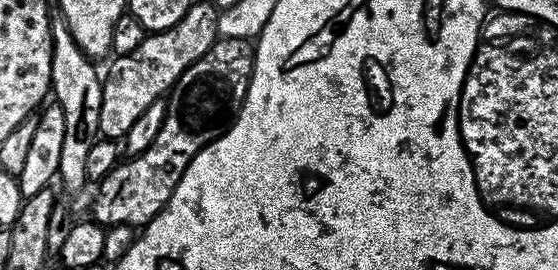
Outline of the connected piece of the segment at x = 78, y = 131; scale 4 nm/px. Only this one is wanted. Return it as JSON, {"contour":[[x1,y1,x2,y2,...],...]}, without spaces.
{"contour":[[51,17,52,28,52,76,50,89,53,101,64,112,64,148,60,148,60,164,57,177,70,190,87,185,88,154,100,138,100,108,104,93,103,79,98,79,95,63,76,44,65,18]]}

